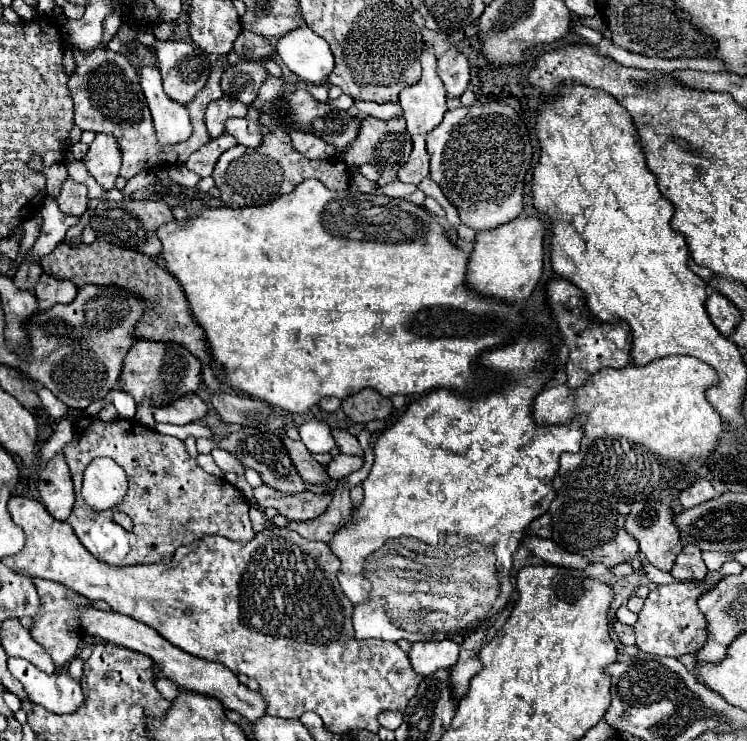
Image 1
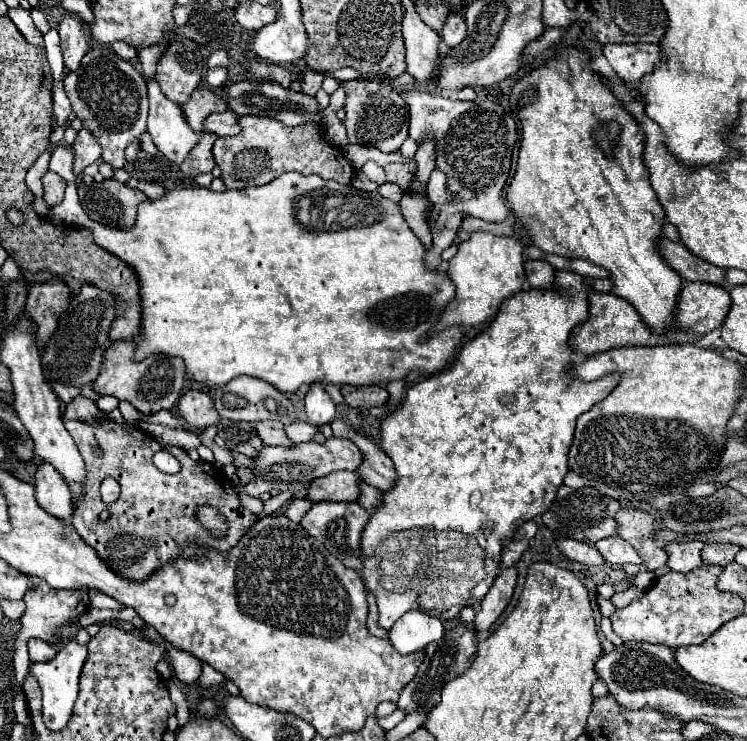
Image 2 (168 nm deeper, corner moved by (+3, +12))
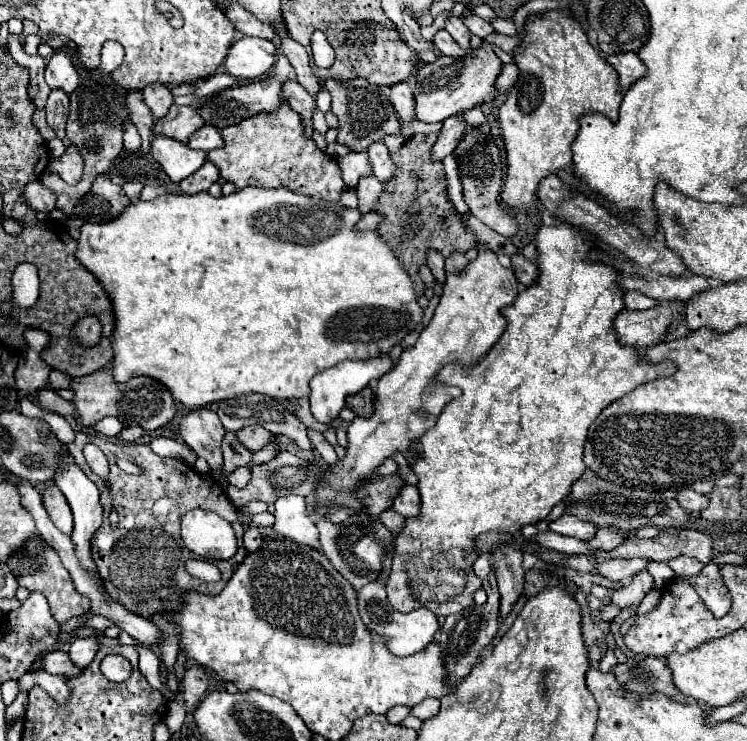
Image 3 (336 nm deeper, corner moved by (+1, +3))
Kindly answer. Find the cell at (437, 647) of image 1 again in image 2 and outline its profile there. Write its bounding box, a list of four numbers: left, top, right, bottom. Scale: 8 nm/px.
[389,610,445,654]

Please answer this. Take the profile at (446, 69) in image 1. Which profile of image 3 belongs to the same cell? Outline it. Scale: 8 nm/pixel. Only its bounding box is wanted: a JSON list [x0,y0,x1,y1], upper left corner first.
[445,15,471,49]

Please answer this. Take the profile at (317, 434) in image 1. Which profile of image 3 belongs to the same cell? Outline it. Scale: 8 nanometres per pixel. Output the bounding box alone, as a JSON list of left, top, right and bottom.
[311,357,395,423]

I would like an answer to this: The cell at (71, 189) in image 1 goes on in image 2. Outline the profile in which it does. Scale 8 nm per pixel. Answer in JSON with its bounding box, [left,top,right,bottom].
[43,172,65,206]

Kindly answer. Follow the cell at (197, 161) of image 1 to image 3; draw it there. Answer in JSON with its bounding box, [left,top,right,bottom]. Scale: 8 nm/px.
[179,161,219,195]

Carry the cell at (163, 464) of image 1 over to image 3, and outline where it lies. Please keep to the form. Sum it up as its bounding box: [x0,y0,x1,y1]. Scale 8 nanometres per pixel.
[67,431,247,617]

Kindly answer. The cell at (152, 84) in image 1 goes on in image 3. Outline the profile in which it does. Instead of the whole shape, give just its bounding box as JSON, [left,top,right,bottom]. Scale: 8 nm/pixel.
[151,137,207,183]

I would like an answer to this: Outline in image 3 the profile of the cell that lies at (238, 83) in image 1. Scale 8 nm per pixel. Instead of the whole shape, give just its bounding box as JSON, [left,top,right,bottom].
[283,81,317,137]

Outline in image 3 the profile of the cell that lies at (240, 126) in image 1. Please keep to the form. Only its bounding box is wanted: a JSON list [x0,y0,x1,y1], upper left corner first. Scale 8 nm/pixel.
[187,125,223,151]

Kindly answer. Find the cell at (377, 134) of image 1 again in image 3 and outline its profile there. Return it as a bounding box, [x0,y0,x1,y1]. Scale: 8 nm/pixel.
[325,77,399,151]

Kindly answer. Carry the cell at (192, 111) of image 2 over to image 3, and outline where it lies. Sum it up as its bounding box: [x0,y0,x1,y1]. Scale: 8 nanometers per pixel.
[151,105,203,143]

